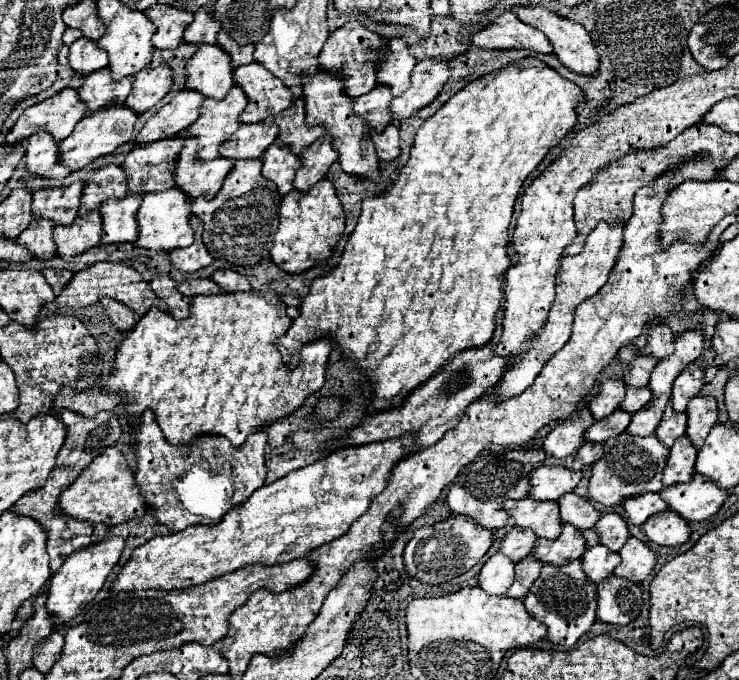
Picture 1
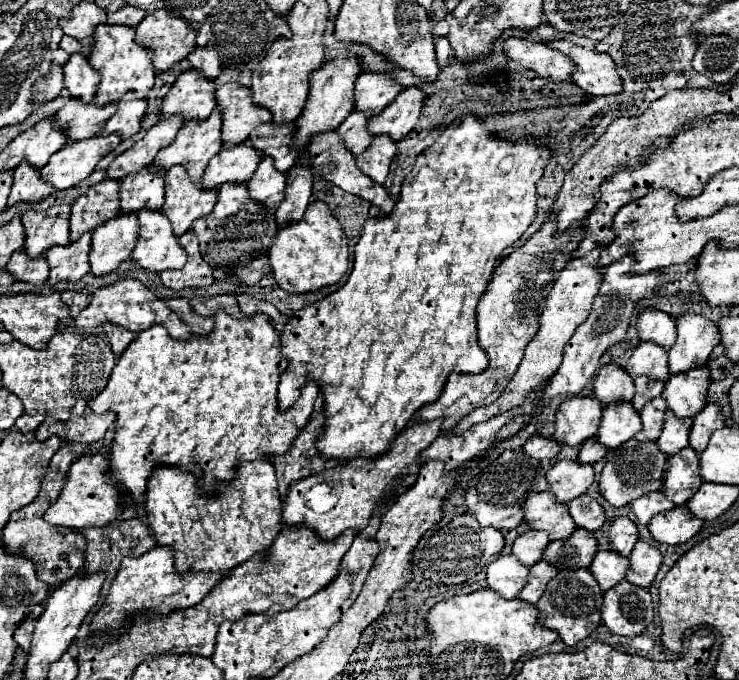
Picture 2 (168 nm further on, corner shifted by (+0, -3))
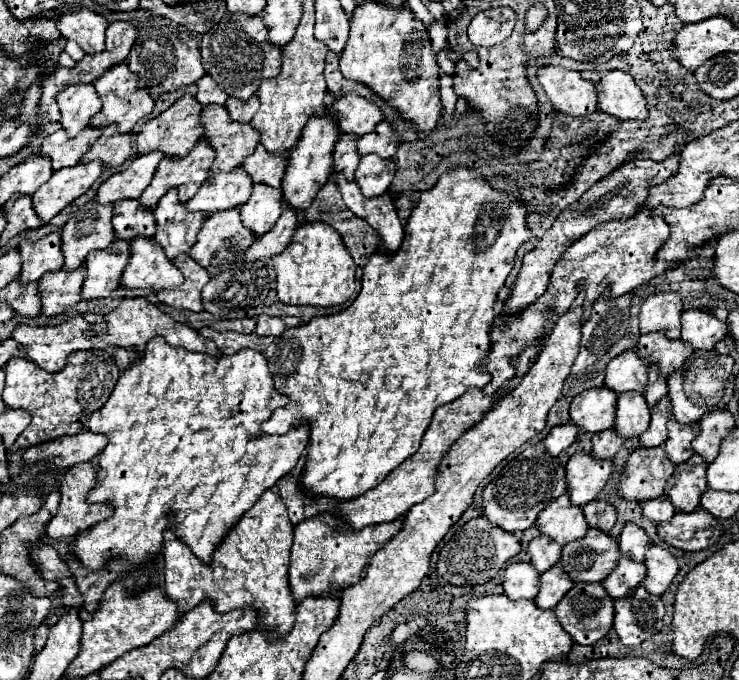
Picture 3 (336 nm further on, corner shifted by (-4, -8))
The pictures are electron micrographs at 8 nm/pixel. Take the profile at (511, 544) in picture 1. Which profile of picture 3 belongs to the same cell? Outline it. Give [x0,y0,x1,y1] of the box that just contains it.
[528,536,562,574]

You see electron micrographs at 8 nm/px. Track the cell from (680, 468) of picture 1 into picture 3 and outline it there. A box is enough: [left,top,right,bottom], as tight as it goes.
[666,454,706,512]

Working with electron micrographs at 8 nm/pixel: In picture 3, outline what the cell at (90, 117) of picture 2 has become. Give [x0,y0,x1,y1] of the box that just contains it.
[40,128,102,170]

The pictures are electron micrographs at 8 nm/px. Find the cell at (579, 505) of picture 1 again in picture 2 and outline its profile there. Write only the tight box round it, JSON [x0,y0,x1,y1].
[568,495,606,533]

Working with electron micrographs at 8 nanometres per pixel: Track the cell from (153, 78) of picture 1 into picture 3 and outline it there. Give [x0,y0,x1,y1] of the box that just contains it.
[82,134,134,166]

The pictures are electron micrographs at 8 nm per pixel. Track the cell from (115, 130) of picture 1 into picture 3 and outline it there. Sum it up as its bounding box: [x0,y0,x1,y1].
[32,164,102,224]

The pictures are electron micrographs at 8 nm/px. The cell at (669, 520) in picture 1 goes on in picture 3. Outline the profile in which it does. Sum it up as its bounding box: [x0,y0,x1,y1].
[658,508,722,552]

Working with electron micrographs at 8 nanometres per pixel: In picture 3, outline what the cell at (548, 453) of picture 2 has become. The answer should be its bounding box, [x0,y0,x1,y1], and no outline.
[542,422,578,456]

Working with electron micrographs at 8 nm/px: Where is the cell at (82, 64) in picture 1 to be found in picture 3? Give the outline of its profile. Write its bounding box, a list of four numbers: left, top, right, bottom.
[56,84,100,138]

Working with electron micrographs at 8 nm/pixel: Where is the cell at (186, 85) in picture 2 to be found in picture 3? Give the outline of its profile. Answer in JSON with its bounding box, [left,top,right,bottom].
[136,94,202,158]

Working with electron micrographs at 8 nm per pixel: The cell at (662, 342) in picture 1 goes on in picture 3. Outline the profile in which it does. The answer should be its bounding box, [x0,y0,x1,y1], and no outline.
[640,292,682,338]

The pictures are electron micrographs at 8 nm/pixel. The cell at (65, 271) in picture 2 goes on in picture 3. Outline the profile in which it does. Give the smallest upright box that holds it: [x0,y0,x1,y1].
[38,266,84,316]

